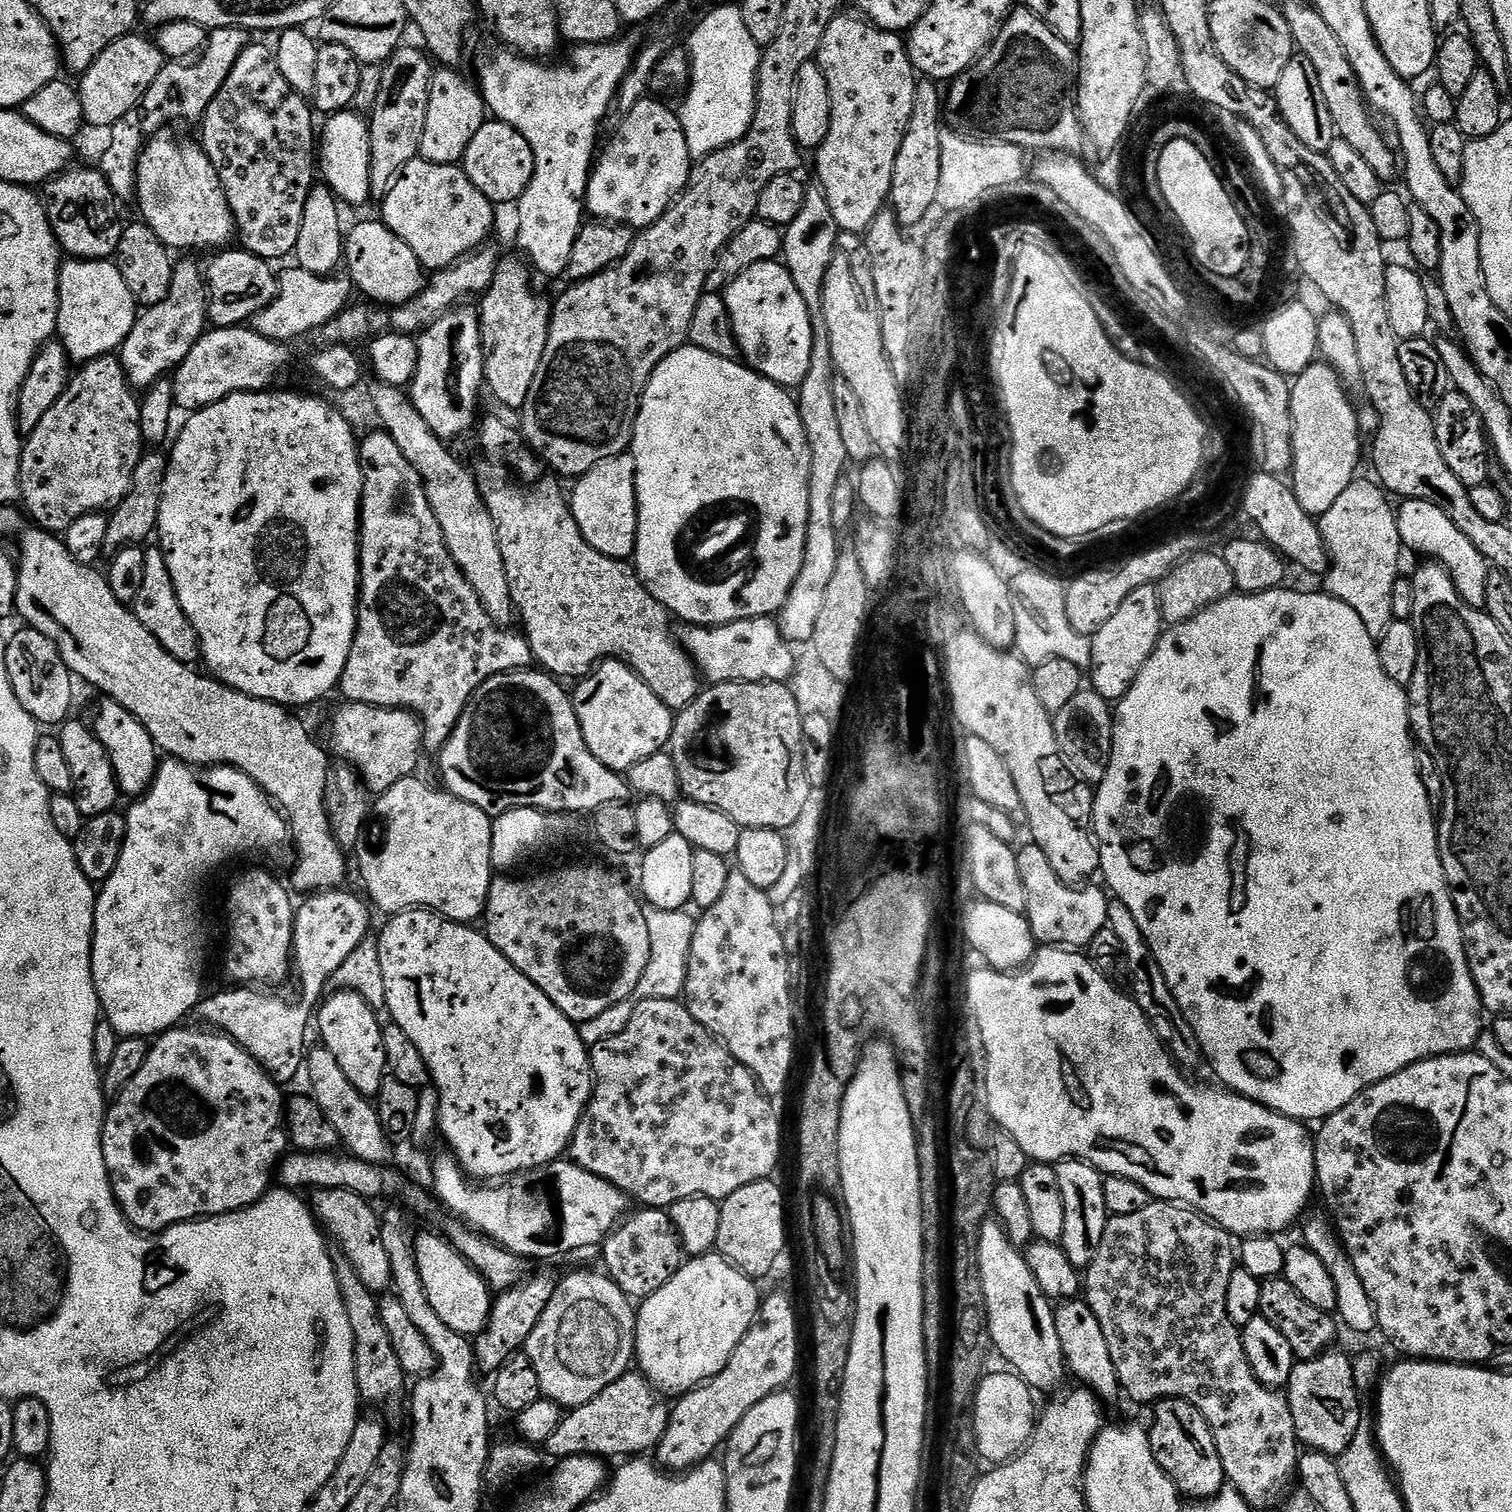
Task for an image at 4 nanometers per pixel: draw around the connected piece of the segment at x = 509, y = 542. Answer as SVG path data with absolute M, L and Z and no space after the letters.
M505 468L477 471L475 478L498 534L498 550L502 550L502 566L506 566L512 603L518 620L524 623L522 631L528 638L533 661L553 677L583 678L601 662L609 658L619 660L637 672L666 707L679 710L690 706L702 691L702 677L674 635L674 628L672 632L673 621L668 609L648 593L631 563L611 560L588 545L572 517L569 497L560 493L555 479L541 479L535 485L536 496L527 496L518 485L508 481L509 469Z

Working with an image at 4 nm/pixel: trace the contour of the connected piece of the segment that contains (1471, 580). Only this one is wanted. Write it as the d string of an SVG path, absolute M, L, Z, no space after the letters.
M1404 500L1395 509L1398 533L1401 534L1403 547L1410 553L1417 552L1429 561L1442 565L1445 571L1450 574L1454 582L1456 592L1472 608L1483 609L1488 603L1486 598L1486 586L1488 585L1488 573L1490 565L1482 554L1478 554L1478 549L1438 510L1438 506L1430 506L1430 502L1418 502L1417 500Z

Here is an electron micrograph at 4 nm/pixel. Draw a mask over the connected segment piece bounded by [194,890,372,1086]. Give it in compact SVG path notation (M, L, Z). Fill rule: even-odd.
M344 891L317 892L309 895L304 905L296 908L292 951L294 972L300 975L300 1004L271 996L268 993L271 991L256 986L228 986L225 992L205 995L194 1009L195 1015L205 1020L205 1025L242 1045L281 1086L287 1086L299 1072L301 1075L305 1067L306 1049L309 1047L308 1020L310 1024L314 1009L325 995L328 979L357 949L358 944L370 935L368 923L372 916L368 913L369 901L363 895L355 896Z

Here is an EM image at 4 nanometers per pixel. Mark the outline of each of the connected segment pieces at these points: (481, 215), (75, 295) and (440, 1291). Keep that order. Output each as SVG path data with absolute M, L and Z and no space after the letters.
M419 158L412 160L393 180L392 189L382 198L382 204L384 225L394 234L398 234L398 238L402 238L402 242L406 242L406 246L410 246L414 254L418 254L418 262L425 270L451 268L456 261L464 259L481 247L487 241L484 239L492 228L494 206L484 197L482 190L478 190L478 186L470 182L463 167L455 164L435 164Z
M68 258L61 263L60 266L60 305L58 306L58 322L56 323L56 331L58 333L59 343L64 345L64 351L68 354L69 361L87 362L97 360L99 356L106 356L115 353L117 350L123 349L124 340L130 334L130 330L134 326L138 315L138 305L135 298L130 294L130 290L126 286L126 278L122 278L120 268L111 259L106 260L78 260Z
M424 1232L415 1237L416 1257L418 1258L418 1274L422 1274L422 1286L426 1290L426 1298L430 1298L430 1306L434 1306L438 1318L450 1326L458 1334L469 1338L479 1336L480 1331L488 1324L492 1313L494 1293L484 1280L484 1275L454 1246L444 1239L443 1235Z

